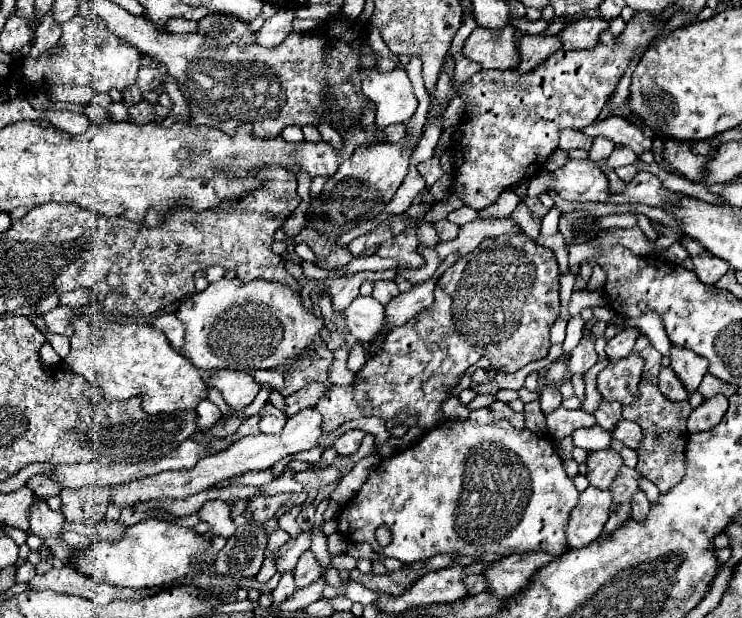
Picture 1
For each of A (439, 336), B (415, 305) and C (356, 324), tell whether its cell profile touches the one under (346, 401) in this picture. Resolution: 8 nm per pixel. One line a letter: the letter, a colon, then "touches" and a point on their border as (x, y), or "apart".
A: touches (360, 403)
B: apart
C: apart

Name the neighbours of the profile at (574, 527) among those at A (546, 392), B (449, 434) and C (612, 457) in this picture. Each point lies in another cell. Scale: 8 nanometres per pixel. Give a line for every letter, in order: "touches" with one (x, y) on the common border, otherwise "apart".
A: apart
B: touches (569, 519)
C: touches (598, 488)

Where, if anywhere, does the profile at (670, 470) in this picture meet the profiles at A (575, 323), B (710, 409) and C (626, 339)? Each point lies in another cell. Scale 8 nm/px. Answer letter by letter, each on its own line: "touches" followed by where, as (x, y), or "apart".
A: apart
B: touches (686, 422)
C: touches (634, 344)

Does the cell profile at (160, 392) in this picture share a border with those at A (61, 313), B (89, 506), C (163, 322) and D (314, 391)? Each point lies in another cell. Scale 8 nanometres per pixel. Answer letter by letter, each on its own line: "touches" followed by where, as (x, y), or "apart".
A: touches (71, 321)
B: apart
C: touches (165, 336)
D: apart

